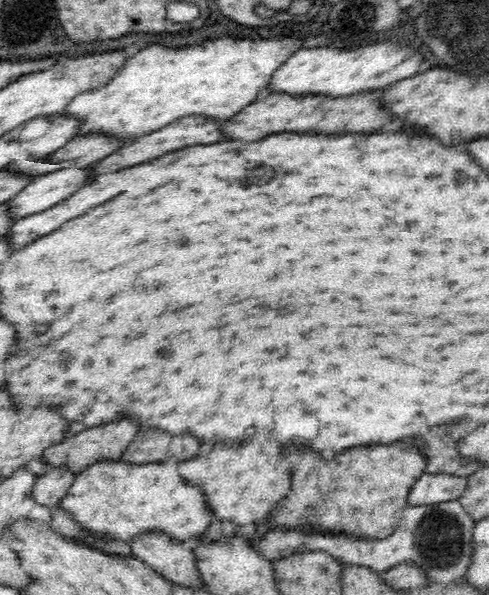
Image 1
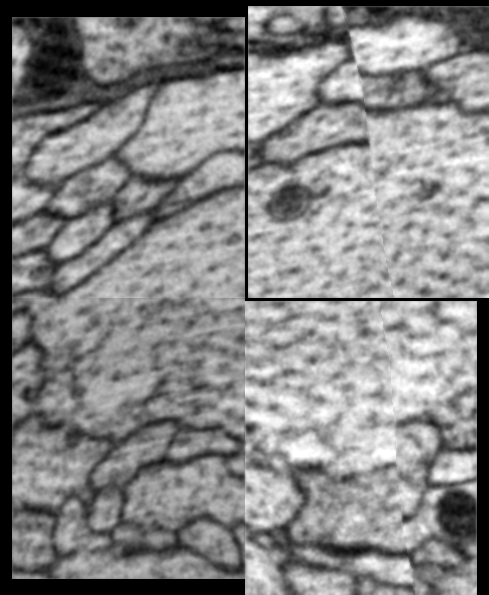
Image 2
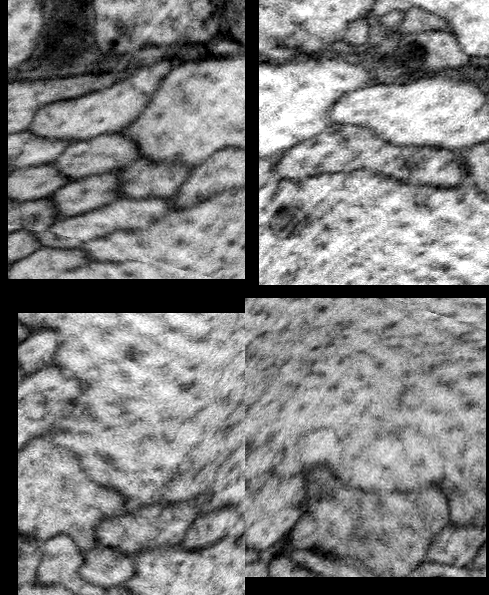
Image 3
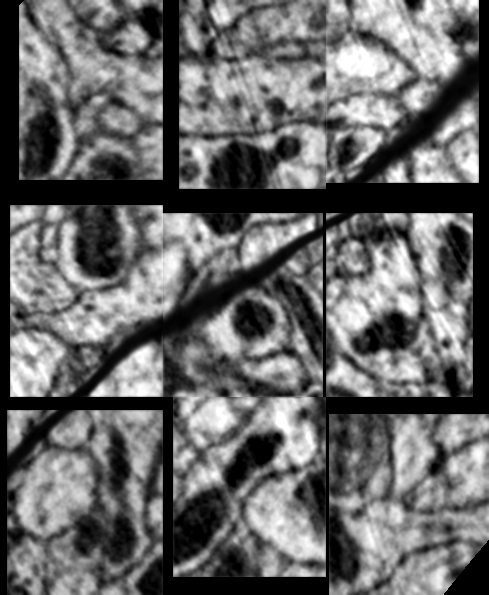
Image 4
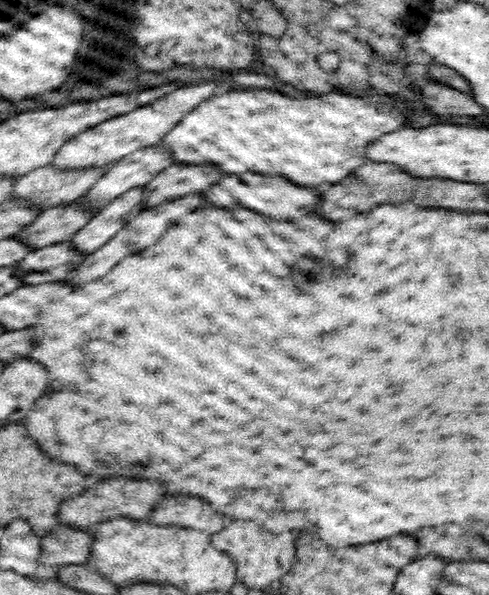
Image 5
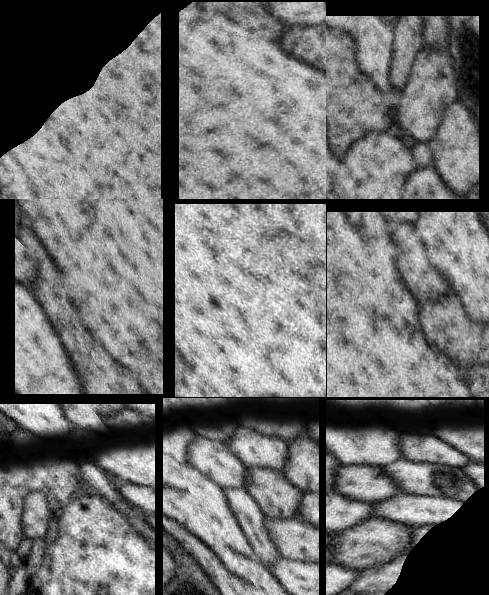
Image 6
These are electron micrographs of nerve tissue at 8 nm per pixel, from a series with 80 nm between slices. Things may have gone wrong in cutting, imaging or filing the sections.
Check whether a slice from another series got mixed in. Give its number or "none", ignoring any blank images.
4

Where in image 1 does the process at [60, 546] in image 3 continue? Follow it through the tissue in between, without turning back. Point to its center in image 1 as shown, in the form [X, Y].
[11, 501]

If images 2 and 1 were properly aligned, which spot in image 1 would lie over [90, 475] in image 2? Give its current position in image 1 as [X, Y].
[52, 446]

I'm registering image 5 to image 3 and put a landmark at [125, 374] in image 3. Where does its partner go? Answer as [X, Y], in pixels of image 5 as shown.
[74, 362]

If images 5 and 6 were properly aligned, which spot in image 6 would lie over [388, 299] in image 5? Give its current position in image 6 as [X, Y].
[145, 265]

